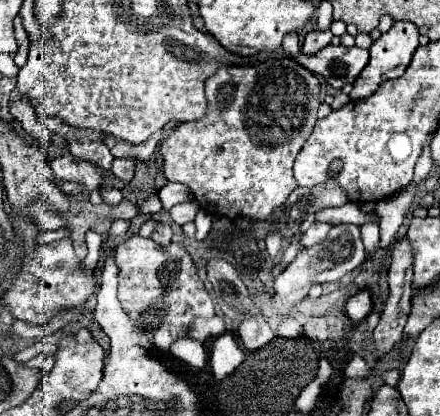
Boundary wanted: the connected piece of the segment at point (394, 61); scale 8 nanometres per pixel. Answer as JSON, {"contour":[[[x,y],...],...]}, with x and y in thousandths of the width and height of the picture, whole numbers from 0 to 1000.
{"contour":[[[902,50],[880,79],[870,79],[839,118],[843,127],[843,142],[834,151],[834,166],[825,166],[825,175],[816,175],[816,185],[807,190],[802,200],[802,219],[793,224],[798,238],[830,238],[839,228],[848,228],[861,209],[866,195],[880,195],[880,190],[902,190],[920,175],[920,166],[930,161],[934,151],[934,137],[943,127],[943,118],[952,113],[952,75],[939,55],[930,50]]]}

